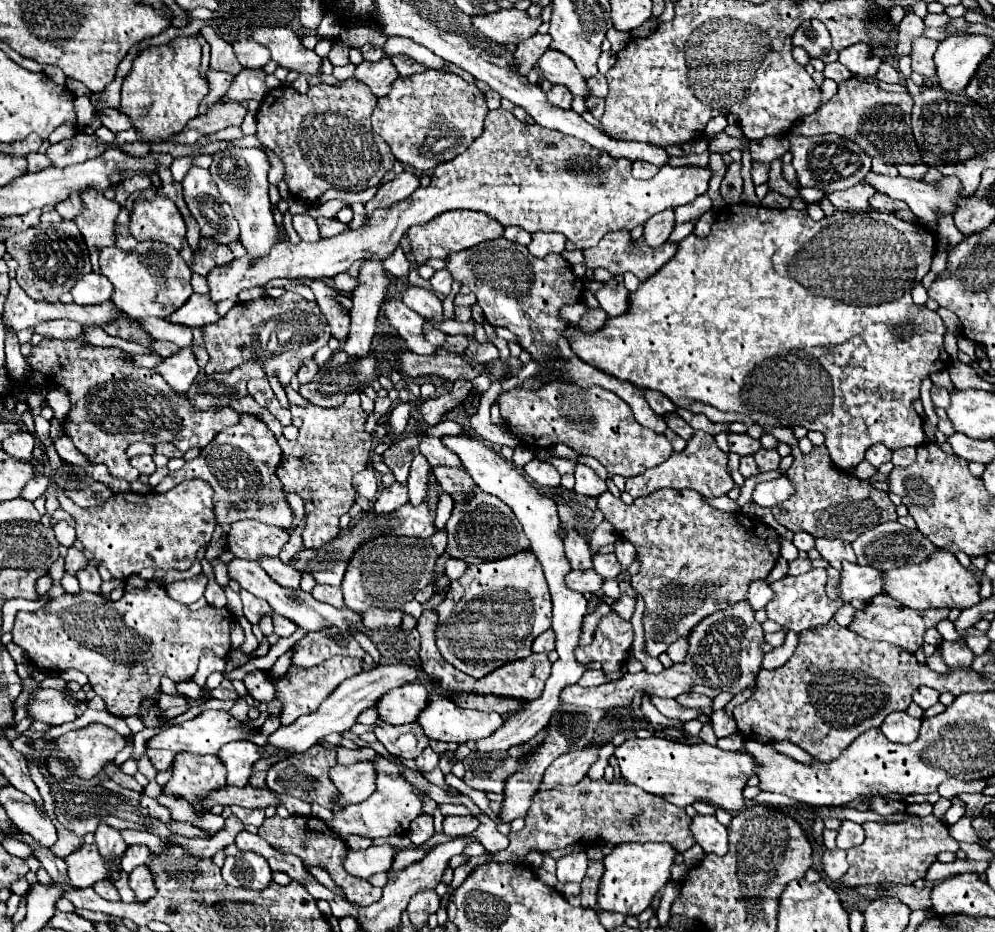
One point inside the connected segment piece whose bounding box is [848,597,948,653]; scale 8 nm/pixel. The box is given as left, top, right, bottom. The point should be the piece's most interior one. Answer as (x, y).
(884, 619)

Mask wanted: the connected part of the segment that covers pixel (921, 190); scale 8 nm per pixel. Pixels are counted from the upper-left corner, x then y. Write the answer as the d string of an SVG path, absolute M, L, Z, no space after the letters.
M868 173L868 177L864 179L864 183L872 185L876 191L880 193L888 193L890 197L894 199L902 199L908 203L908 207L914 211L914 215L918 217L920 223L924 225L938 225L938 219L940 215L954 215L956 211L956 201L958 199L964 199L964 195L960 195L962 187L960 187L960 181L956 181L956 177L942 177L940 181L936 183L926 183L926 181L912 181L912 179L904 179L904 177L884 177L884 175L878 175L878 173Z

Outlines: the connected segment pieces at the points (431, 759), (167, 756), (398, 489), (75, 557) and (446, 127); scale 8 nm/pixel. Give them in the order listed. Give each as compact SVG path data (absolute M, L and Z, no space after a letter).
M424 749L424 753L416 759L416 765L422 769L422 771L432 771L438 767L438 761L440 761L440 755L434 753L432 749Z
M148 749L148 757L158 771L166 771L174 761L174 753L168 753L162 749Z
M394 483L392 487L380 491L380 495L376 497L376 501L372 505L372 513L386 515L404 503L408 503L408 489L404 489L400 483Z
M70 547L68 549L67 555L65 557L65 571L70 574L76 574L76 571L80 569L84 569L88 564L88 560L84 556L84 553L80 553L78 549L74 549L74 547Z
M426 69L410 77L398 77L392 91L378 101L372 113L372 127L390 145L400 163L418 171L432 171L480 137L486 115L484 93L476 85L466 83L456 73Z

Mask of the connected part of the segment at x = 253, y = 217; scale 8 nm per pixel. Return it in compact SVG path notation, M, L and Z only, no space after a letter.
M226 149L214 153L210 173L218 185L220 195L230 203L234 217L240 223L240 243L250 257L266 257L270 249L280 243L278 225L274 223L272 203L268 199L268 171L270 163L262 149Z

